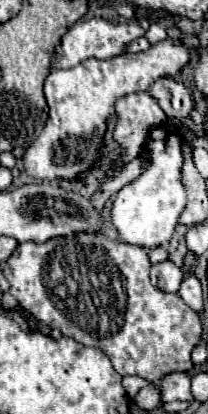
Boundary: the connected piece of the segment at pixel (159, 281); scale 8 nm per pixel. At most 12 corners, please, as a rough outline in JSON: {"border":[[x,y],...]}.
{"border":[[166,259],[150,267],[152,285],[176,293],[182,269]]}

